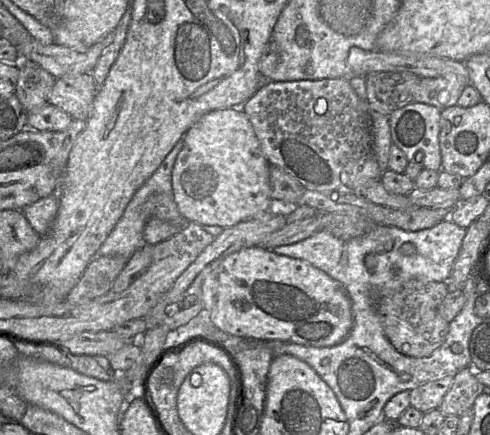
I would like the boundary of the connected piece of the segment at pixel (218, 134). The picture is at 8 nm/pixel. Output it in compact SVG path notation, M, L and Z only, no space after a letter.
M227 108L208 112L186 131L182 140L183 147L172 170L172 196L187 221L201 226L217 225L227 228L271 210L273 199L270 163L265 158L255 131L243 111L239 108Z

